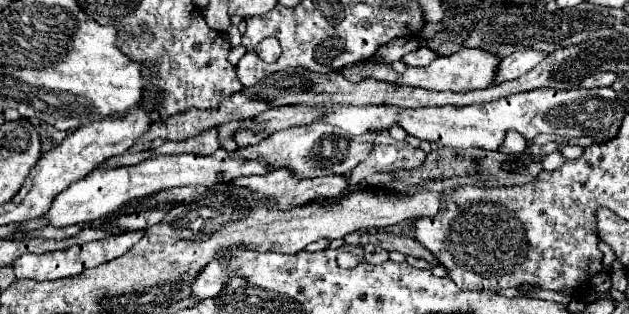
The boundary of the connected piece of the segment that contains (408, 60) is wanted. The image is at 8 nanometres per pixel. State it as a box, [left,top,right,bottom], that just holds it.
[403,46,439,66]

